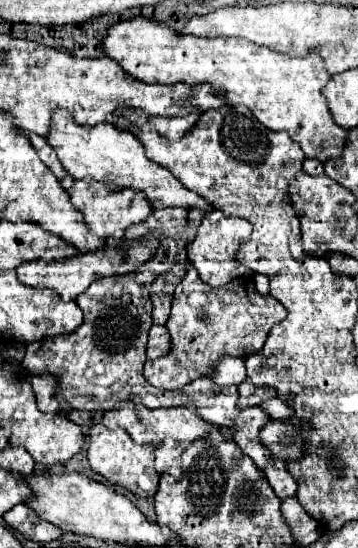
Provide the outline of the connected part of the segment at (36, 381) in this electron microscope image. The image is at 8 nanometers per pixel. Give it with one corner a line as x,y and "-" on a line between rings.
31,377
33,383
33,391
37,395
37,405
43,413
57,413
61,411
61,401
55,399
55,389
57,385
53,385
53,377

